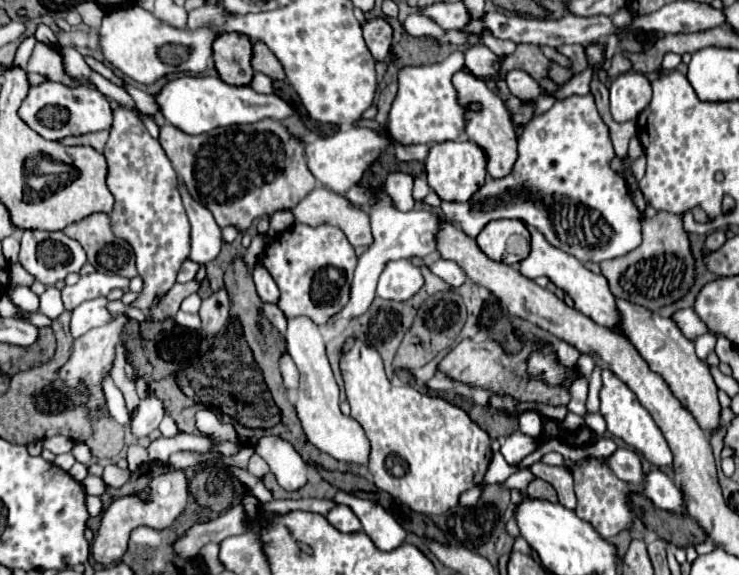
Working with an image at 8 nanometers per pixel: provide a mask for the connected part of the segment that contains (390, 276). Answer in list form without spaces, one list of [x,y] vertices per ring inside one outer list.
[[[389,261],[379,277],[377,295],[391,301],[409,301],[423,285],[425,279],[421,275],[421,269],[411,261]]]

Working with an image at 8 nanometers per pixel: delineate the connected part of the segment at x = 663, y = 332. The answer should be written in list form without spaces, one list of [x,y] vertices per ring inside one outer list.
[[[615,299],[615,305],[619,311],[617,331],[635,345],[639,355],[647,361],[649,369],[659,373],[667,381],[671,393],[683,403],[685,409],[693,413],[701,429],[707,433],[715,429],[719,425],[719,411],[721,411],[721,405],[717,401],[717,385],[711,377],[709,365],[697,357],[693,341],[689,341],[681,333],[681,329],[673,319],[665,319],[659,313],[651,313],[649,309],[643,309],[641,305],[623,299]]]

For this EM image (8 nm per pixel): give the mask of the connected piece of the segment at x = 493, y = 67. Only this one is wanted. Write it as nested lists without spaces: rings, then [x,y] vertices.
[[[473,45],[469,47],[469,51],[465,53],[465,65],[471,69],[473,75],[481,75],[481,77],[495,77],[499,75],[499,65],[505,57],[495,55],[491,49],[487,49],[485,45]]]

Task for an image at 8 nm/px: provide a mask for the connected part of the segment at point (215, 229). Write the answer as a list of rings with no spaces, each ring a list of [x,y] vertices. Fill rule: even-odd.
[[[179,181],[179,191],[181,191],[181,197],[183,197],[183,207],[187,211],[187,219],[191,223],[191,253],[189,253],[189,259],[193,259],[199,265],[207,265],[221,251],[221,245],[223,245],[221,229],[215,223],[215,219],[211,217],[211,211],[189,195],[183,181]]]

